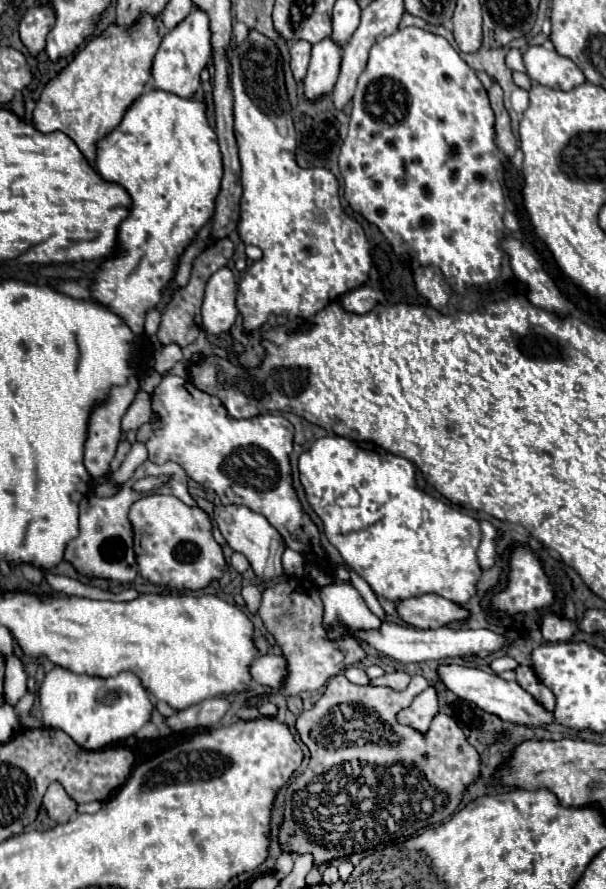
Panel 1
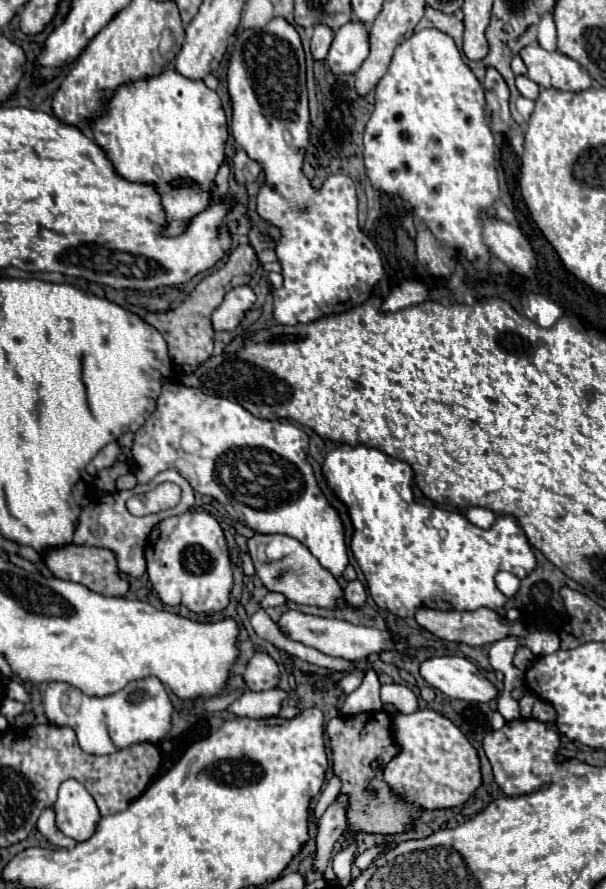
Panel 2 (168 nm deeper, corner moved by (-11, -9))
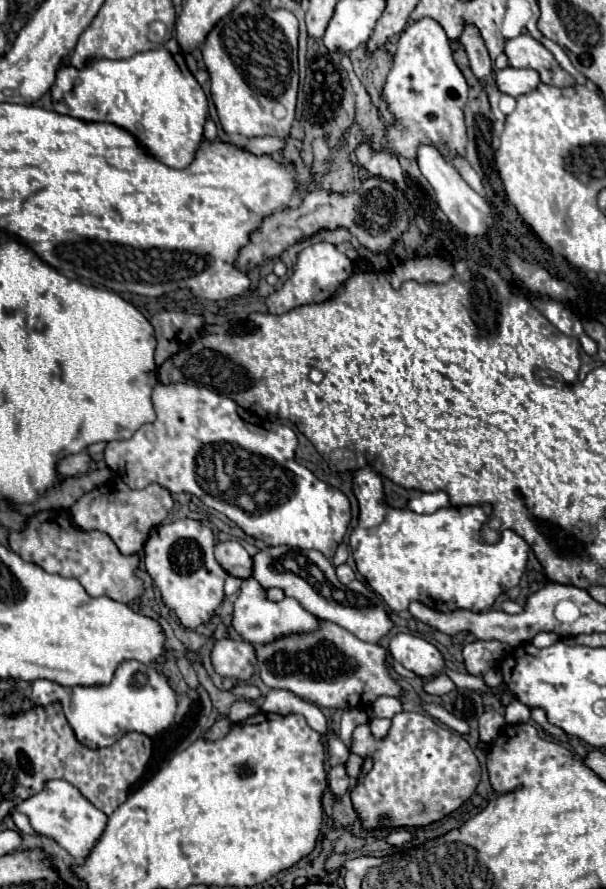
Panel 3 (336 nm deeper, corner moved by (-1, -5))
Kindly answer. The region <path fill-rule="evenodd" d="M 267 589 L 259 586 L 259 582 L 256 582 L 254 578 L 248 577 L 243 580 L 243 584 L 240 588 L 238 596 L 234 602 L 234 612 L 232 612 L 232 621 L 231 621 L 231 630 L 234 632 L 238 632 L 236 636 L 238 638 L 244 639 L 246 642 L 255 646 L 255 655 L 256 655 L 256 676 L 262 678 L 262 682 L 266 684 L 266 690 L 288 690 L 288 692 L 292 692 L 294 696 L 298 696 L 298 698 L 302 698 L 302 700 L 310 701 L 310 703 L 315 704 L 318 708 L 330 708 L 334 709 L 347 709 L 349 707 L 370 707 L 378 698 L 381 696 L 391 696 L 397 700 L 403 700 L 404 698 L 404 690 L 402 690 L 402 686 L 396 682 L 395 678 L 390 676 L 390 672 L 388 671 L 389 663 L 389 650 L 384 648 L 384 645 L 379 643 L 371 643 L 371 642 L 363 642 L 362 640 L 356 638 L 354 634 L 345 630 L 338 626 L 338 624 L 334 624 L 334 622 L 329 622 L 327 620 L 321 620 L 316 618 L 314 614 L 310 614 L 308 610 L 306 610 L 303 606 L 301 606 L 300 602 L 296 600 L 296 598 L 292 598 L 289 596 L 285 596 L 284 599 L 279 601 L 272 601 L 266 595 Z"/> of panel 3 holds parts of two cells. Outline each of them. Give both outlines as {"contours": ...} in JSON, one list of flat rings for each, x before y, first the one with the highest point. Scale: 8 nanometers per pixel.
{"contours":[[[248,577,243,580,238,596,234,602,232,612,231,630,238,632,236,636,244,639,252,646,259,646,272,642,285,634,301,632,314,632,319,627,319,618,310,614,296,598,285,596,279,601,272,601,266,595,267,589,259,586,254,578]],[[319,619,319,627,314,632,285,634,272,642,255,646,256,676,262,678,266,690,288,690,302,700,310,701,318,708,347,709,349,707,370,707,381,696,391,696,403,700,404,690,390,676,388,671,389,650,379,643,363,642,354,634,327,620]]]}

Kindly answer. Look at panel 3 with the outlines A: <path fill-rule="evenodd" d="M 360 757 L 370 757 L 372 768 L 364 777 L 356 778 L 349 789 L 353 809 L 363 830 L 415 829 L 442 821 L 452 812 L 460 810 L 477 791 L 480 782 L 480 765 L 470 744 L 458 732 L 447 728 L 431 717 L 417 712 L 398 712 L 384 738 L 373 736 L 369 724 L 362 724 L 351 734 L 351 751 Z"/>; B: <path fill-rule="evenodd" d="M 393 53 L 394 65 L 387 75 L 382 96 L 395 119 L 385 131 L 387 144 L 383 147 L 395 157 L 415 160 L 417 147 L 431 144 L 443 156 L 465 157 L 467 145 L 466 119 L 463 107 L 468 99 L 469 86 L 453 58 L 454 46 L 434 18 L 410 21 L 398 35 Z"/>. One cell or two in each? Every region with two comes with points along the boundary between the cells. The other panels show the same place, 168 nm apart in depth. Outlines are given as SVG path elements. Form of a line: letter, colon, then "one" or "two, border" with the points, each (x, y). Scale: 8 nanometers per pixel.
A: one
B: one

